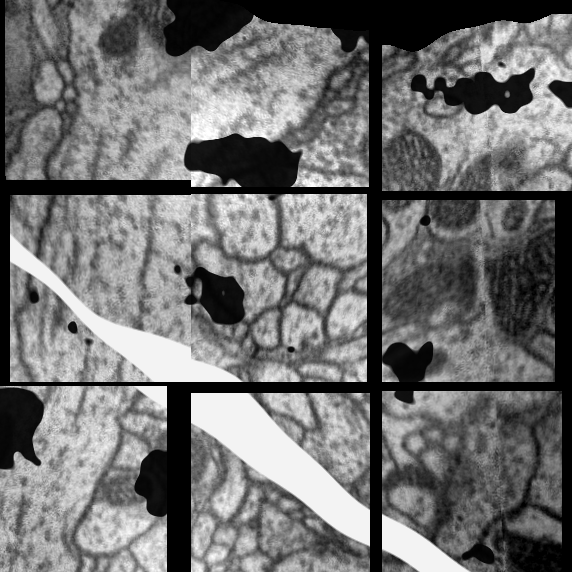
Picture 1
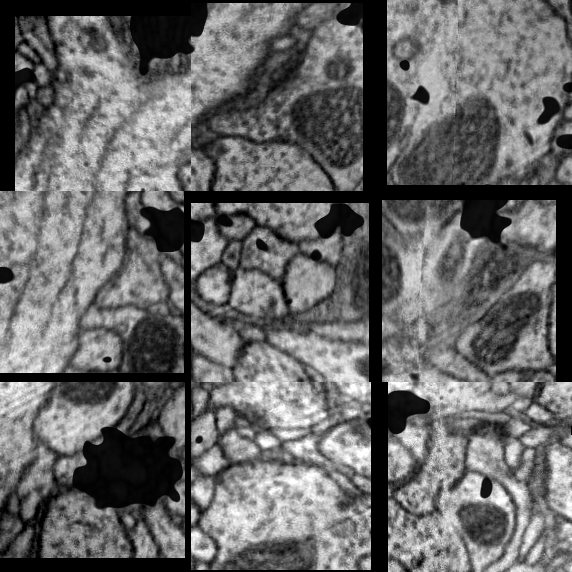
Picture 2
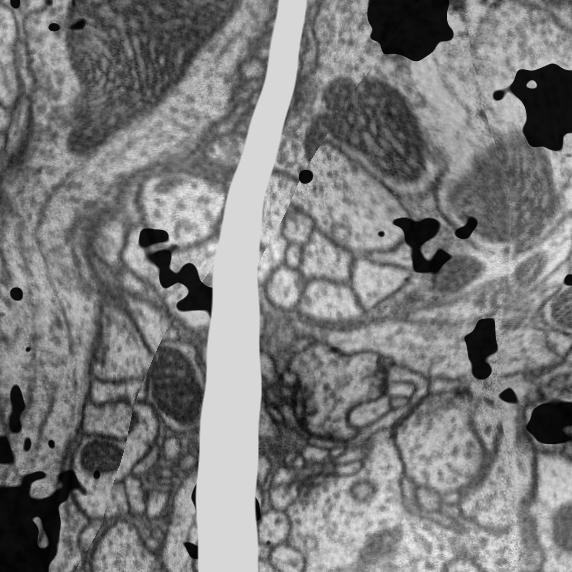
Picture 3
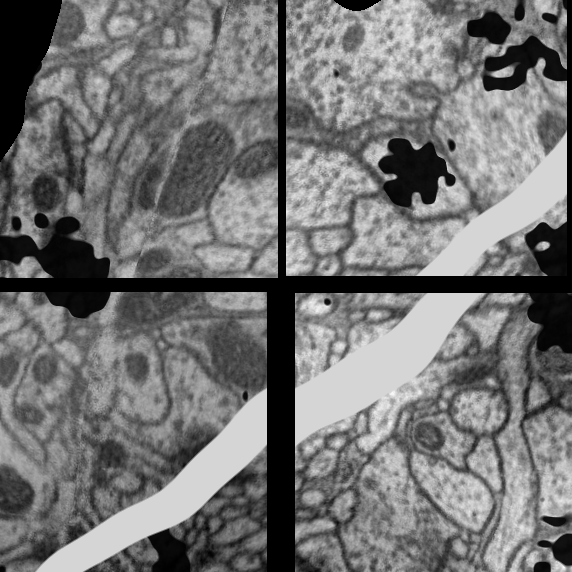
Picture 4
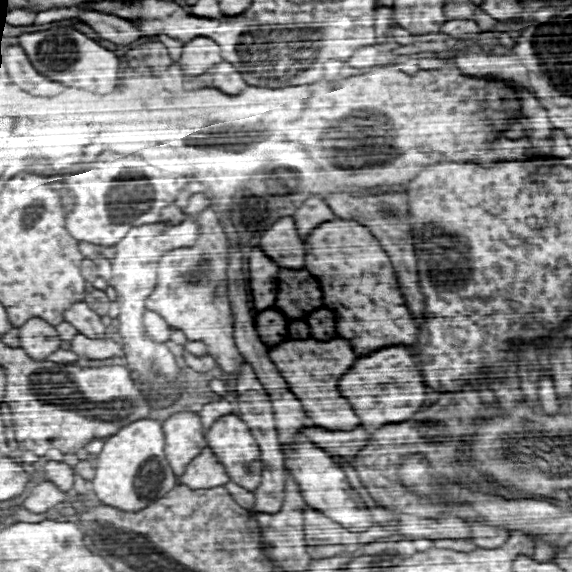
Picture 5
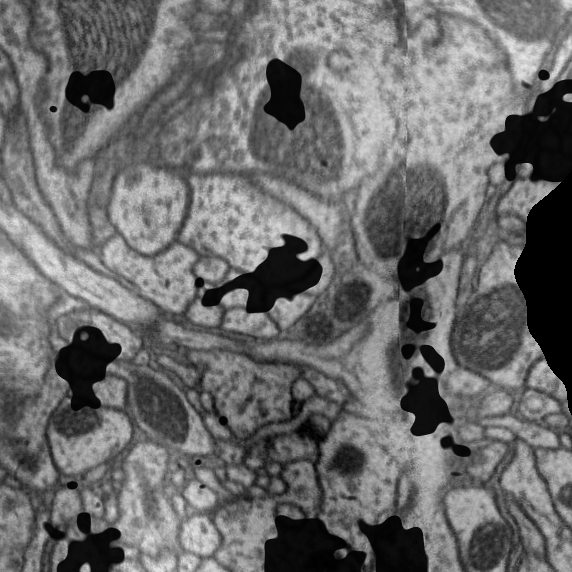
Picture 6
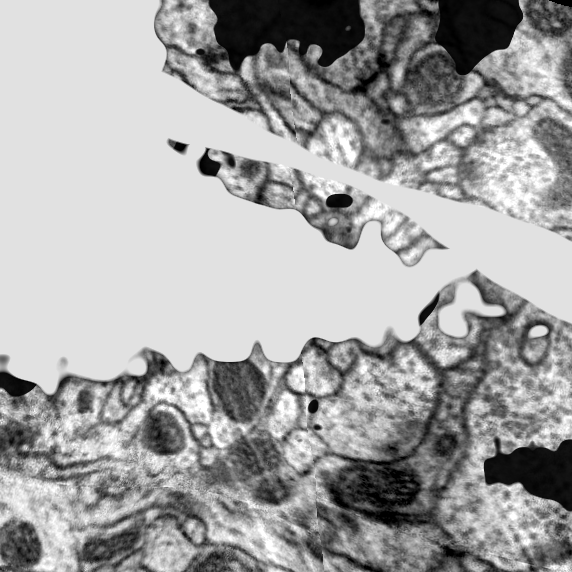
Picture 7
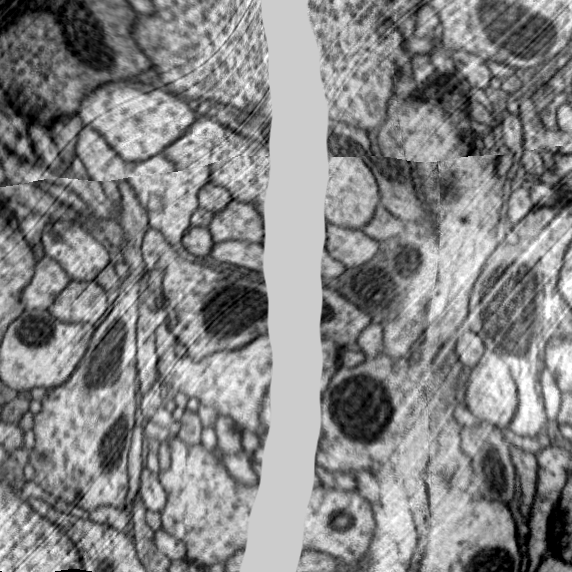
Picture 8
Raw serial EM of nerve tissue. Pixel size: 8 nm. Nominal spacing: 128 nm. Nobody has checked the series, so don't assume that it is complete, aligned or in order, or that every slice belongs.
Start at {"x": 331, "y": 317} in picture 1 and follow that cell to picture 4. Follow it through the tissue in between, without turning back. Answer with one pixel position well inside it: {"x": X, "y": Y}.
{"x": 218, "y": 258}

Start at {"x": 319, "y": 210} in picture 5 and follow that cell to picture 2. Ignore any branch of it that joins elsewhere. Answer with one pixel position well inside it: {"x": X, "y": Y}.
{"x": 331, "y": 249}

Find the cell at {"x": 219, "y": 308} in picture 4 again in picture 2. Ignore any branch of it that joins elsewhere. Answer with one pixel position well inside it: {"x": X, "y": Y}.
{"x": 253, "y": 293}

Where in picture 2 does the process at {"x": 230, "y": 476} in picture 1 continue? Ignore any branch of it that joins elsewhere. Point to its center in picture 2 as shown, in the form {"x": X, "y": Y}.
{"x": 176, "y": 418}

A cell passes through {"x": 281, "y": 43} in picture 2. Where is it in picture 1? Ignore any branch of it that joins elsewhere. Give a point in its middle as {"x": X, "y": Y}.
{"x": 340, "y": 80}

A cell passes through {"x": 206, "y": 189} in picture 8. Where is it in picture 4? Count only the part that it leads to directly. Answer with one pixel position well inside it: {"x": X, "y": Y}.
{"x": 327, "y": 241}

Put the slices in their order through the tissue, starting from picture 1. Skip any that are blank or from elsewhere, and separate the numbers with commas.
1, 2, 3, 6, 5, 8, 7, 4

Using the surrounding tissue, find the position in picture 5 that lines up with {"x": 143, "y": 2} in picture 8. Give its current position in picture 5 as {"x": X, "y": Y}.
{"x": 502, "y": 408}

